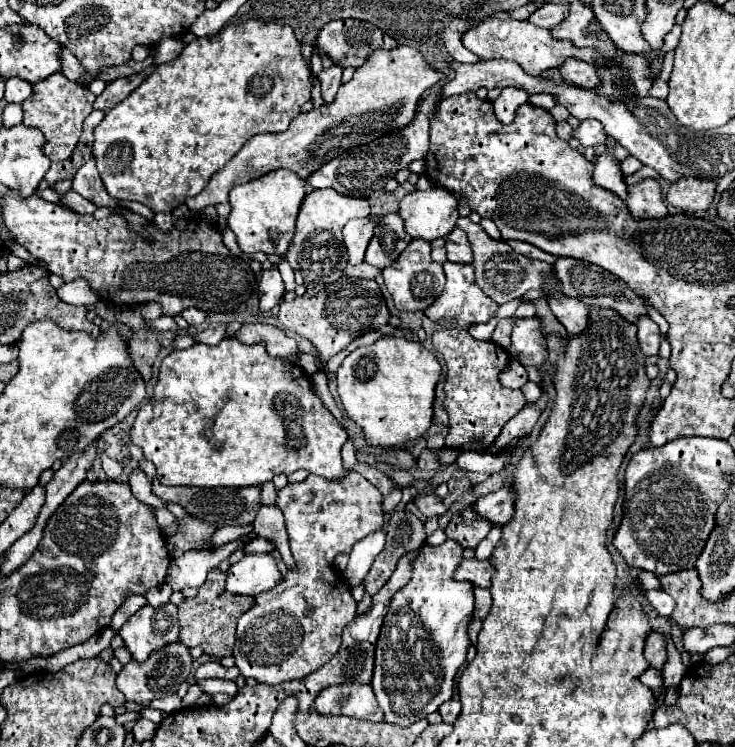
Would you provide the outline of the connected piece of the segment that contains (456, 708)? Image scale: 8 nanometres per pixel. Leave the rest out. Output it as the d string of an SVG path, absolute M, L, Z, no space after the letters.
M451 699L451 701L447 701L447 703L443 703L443 705L439 707L439 713L441 713L441 717L443 717L445 723L455 723L459 711L461 711L459 699Z

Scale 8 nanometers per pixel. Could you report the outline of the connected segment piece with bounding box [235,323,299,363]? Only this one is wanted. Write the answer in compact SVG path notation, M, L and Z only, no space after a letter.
M253 323L253 325L241 325L241 329L235 333L235 339L241 343L253 345L253 343L265 343L267 353L275 359L281 359L285 363L297 361L297 341L289 337L285 331L265 325L265 323Z

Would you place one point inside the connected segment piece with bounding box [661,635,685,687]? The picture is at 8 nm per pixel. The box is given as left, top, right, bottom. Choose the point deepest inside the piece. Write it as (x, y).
(673, 671)

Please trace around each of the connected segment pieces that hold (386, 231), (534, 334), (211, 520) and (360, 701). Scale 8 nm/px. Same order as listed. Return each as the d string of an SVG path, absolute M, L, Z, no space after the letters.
M397 213L381 215L379 225L375 225L375 235L369 241L365 261L369 265L385 269L397 259L397 255L409 245L409 241L411 237L405 233L403 221L401 217L397 217Z
M511 317L513 319L513 333L511 333L511 347L517 353L511 353L513 357L521 355L523 365L535 365L541 367L547 359L547 341L543 335L543 325L539 317Z
M157 479L153 481L153 493L161 497L163 501L179 503L189 515L199 517L201 521L213 525L213 527L223 527L223 525L251 525L255 521L255 515L261 507L261 487L251 485L251 487L241 487L241 489L197 489L197 487L165 487Z
M333 685L315 701L319 713L349 715L367 721L383 721L383 709L377 705L371 685Z

